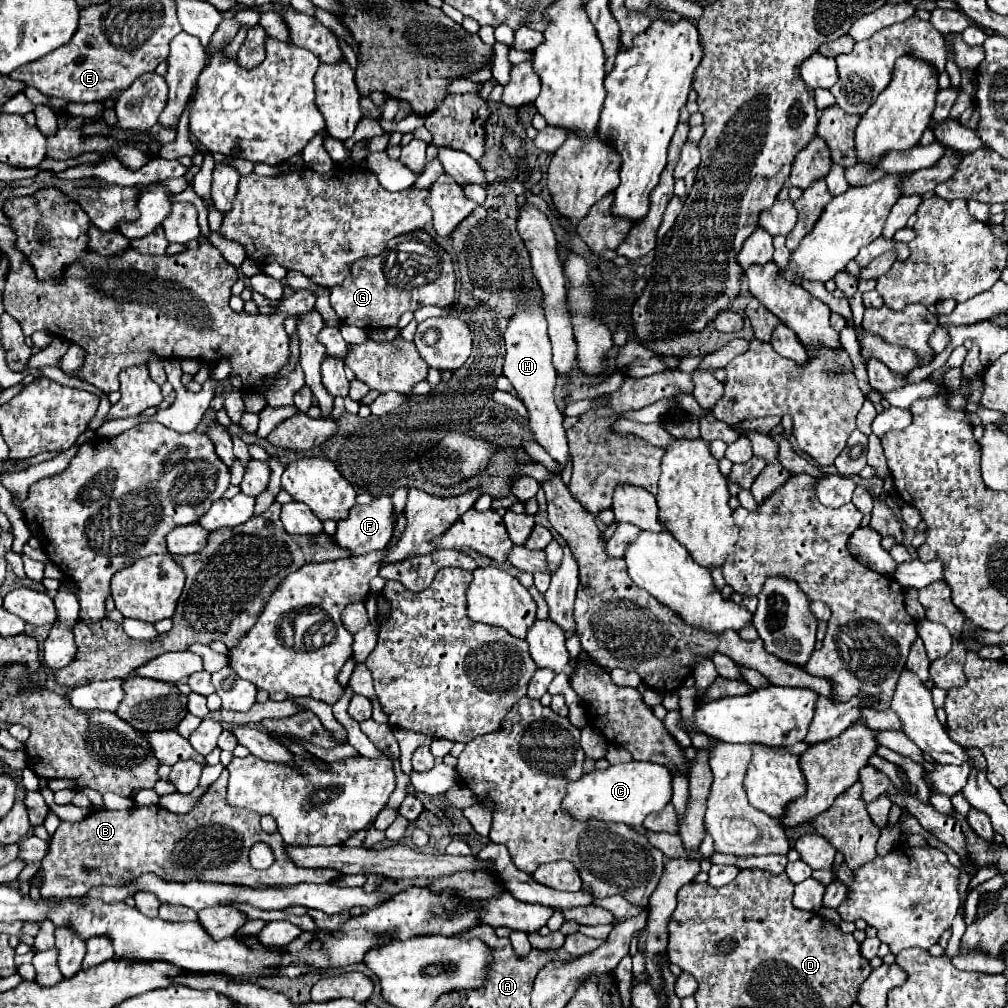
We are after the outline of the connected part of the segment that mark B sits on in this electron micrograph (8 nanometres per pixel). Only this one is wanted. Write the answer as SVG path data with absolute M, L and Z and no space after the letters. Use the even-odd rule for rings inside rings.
M227 771L221 773L221 777L203 793L203 797L195 803L195 807L187 815L177 815L171 811L165 811L157 805L149 807L131 807L125 811L107 811L99 809L93 811L87 819L81 823L61 823L57 831L53 833L53 849L45 855L41 861L41 869L37 875L31 877L29 885L37 887L43 899L65 899L71 897L67 891L89 891L93 885L115 885L123 883L127 879L133 879L141 873L155 873L167 881L217 881L217 883L239 883L247 887L267 887L267 885L295 885L295 883L329 883L339 875L335 869L307 869L307 867L295 867L287 855L287 845L283 843L279 833L265 833L259 825L259 815L253 811L239 811L227 805L225 801L225 789L227 789ZM257 841L267 843L271 849L275 861L269 869L257 871L249 863L249 849ZM65 875L77 877L75 889L67 885Z

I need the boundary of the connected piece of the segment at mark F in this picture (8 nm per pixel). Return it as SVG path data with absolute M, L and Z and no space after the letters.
M391 495L375 497L369 505L355 505L351 515L337 523L337 533L333 537L341 547L351 549L353 555L383 549L395 529L393 515Z

